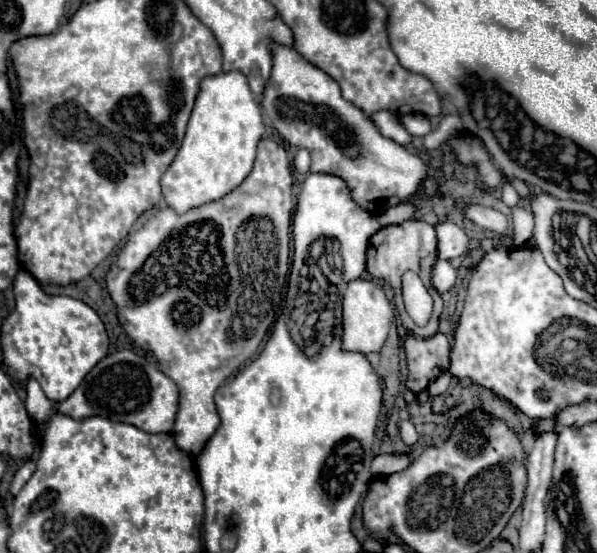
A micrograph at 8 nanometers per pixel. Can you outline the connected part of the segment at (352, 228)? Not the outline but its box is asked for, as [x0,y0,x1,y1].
[290,173,380,291]

